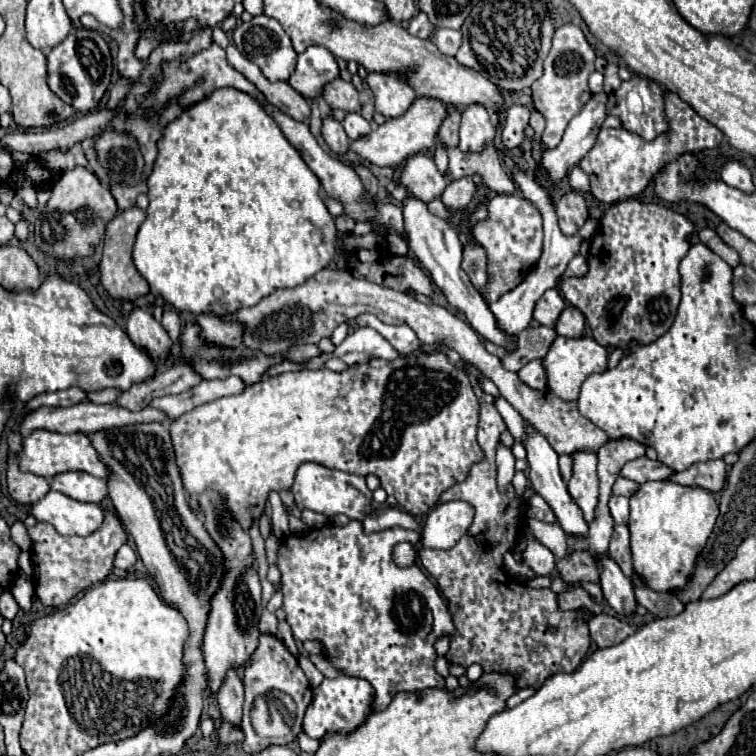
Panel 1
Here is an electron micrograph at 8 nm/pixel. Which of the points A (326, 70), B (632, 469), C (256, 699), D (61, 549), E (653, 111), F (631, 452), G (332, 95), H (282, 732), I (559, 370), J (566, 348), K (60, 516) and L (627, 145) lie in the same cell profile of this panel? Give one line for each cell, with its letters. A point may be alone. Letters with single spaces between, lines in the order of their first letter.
A
B
C H
D
E
F
G
I J
K
L

